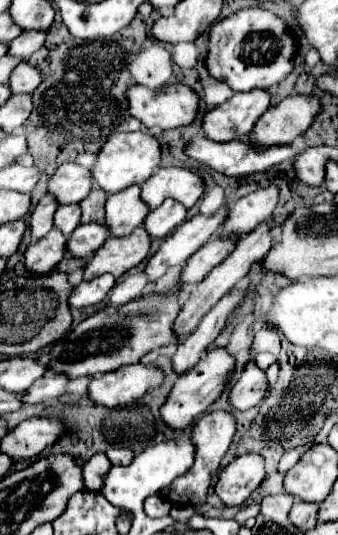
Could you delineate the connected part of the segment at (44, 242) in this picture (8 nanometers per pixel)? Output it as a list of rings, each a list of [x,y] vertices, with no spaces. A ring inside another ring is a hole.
[[[53,229],[35,245],[29,245],[29,249],[25,251],[25,267],[31,273],[49,273],[65,257],[65,247],[67,239],[63,237],[63,233],[59,233],[59,229]]]

